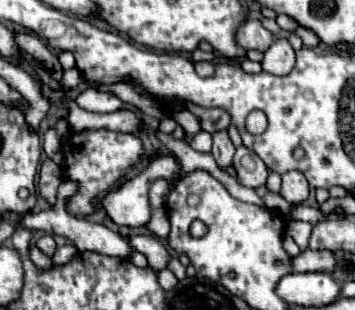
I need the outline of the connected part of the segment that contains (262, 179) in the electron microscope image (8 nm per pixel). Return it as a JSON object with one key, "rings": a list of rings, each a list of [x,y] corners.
{"rings":[[[246,146],[236,148],[234,154],[234,168],[238,172],[238,182],[250,188],[258,188],[262,184],[266,184],[268,178],[268,168],[266,164],[260,160],[260,156],[256,152],[252,152]]]}

